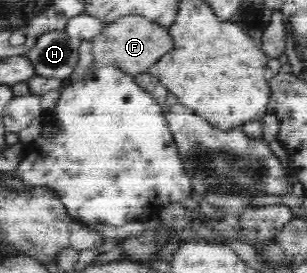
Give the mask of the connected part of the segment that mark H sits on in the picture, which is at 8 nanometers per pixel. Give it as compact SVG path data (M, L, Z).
M66 30L48 31L38 37L25 56L36 68L35 75L63 80L75 70L81 43L80 38L70 37Z

